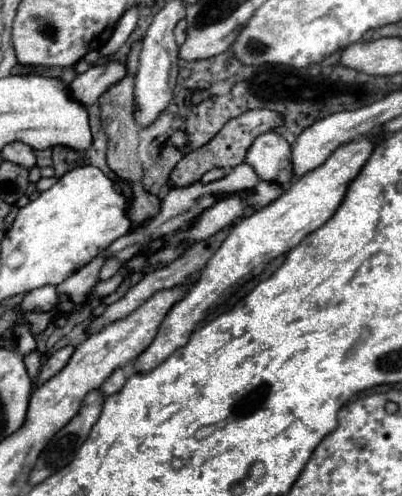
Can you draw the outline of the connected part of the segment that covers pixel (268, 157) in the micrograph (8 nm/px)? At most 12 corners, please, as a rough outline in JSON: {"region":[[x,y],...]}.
{"region":[[275,131],[251,143],[245,161],[263,181],[287,185],[291,145]]}

